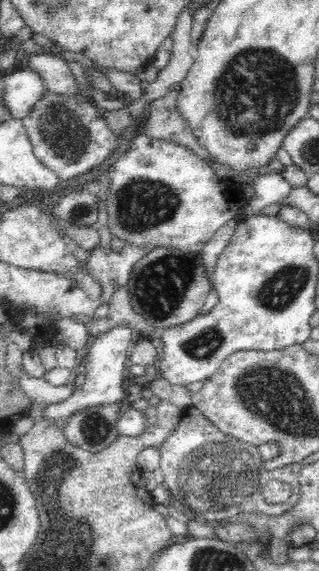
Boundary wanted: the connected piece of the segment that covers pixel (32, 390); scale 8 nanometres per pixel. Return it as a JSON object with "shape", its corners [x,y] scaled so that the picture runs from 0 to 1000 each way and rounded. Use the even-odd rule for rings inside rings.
{"shape":[[[82,655],[69,658],[69,665],[60,665],[60,673],[97,704],[122,704],[122,708],[191,706],[235,683],[223,667],[201,676],[163,676],[141,662],[94,662]]]}

